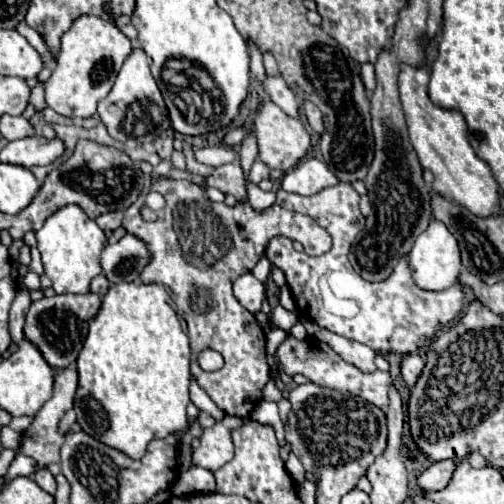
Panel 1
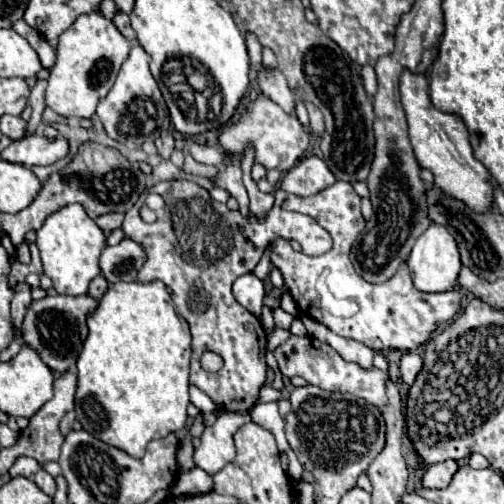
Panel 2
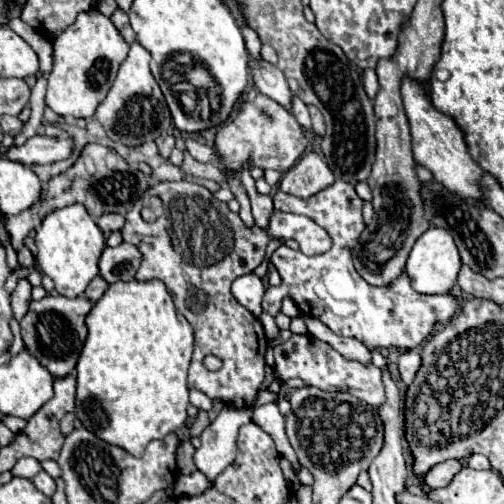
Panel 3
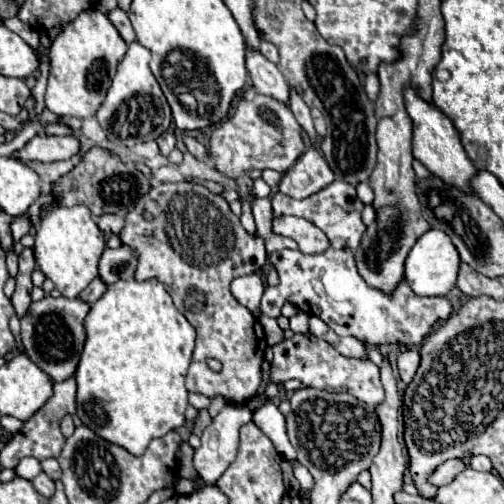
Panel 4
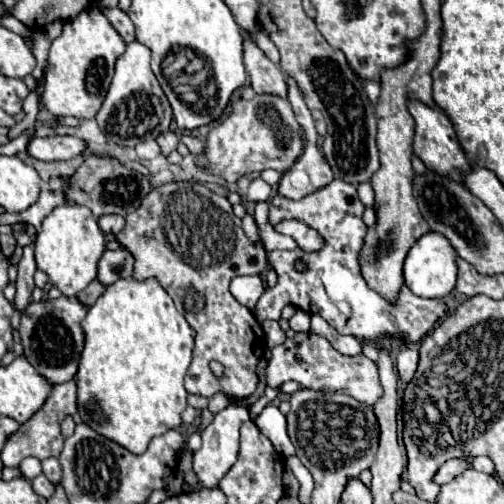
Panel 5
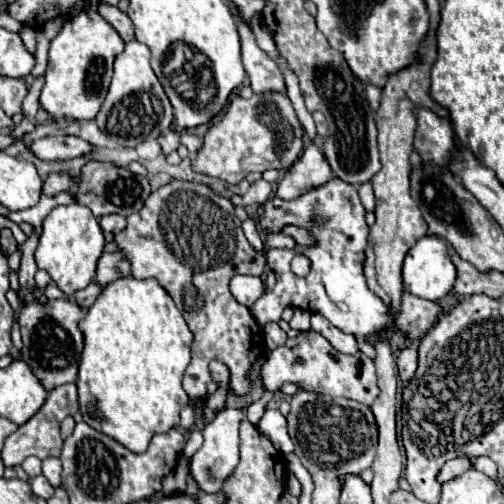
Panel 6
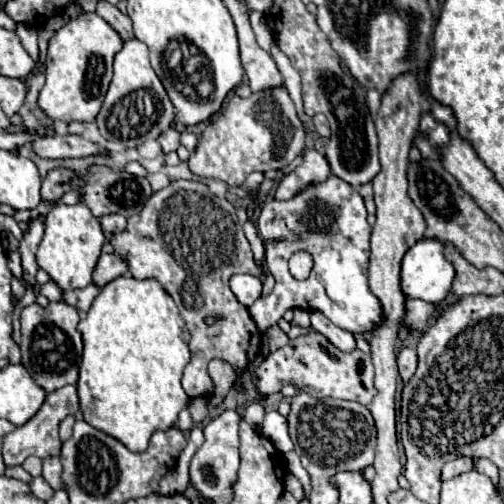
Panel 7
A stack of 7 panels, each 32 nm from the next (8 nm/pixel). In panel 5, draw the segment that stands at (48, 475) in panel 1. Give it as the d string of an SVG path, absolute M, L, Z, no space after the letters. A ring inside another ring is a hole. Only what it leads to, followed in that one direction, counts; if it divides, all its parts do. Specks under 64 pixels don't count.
M40 474L40 476L36 476L36 478L32 480L32 488L34 488L36 494L40 494L40 496L44 496L44 498L50 498L50 496L54 494L54 484L52 484L44 474Z

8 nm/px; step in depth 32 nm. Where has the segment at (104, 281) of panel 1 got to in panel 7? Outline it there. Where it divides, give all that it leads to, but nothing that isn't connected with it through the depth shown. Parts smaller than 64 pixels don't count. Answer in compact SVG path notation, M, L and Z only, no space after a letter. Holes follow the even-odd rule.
M88 284L86 288L80 288L80 290L72 290L72 292L64 292L62 298L64 302L76 306L80 310L80 314L84 316L88 312L88 308L92 306L94 298L100 294L100 288L96 284Z

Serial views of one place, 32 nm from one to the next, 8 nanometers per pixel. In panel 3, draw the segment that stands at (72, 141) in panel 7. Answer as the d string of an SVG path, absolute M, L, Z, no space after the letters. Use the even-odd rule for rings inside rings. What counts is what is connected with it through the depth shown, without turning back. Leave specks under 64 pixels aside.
M32 136L20 146L10 146L6 150L6 158L20 162L24 166L32 164L52 164L68 158L72 152L72 140L68 136L48 138L48 136Z

